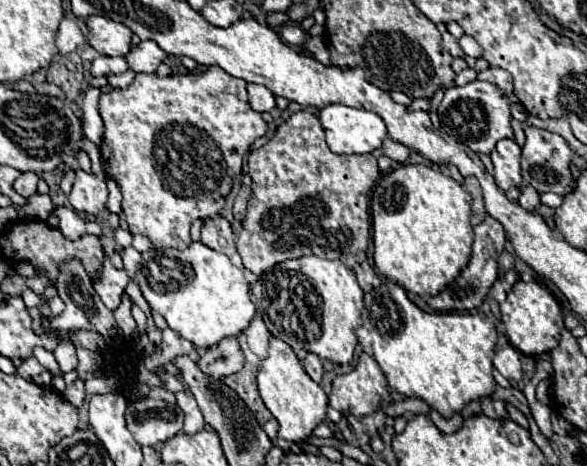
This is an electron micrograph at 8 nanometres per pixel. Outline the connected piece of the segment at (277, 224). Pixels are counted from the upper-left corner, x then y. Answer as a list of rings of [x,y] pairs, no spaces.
[[[311,111],[293,113],[263,147],[255,149],[249,159],[249,175],[253,179],[253,195],[247,203],[247,215],[243,219],[243,231],[237,237],[237,251],[243,265],[261,275],[273,265],[285,259],[297,259],[303,255],[317,255],[323,259],[337,259],[347,267],[365,261],[369,247],[369,189],[379,177],[377,159],[371,153],[365,155],[337,155],[327,147],[325,131],[319,117]]]

